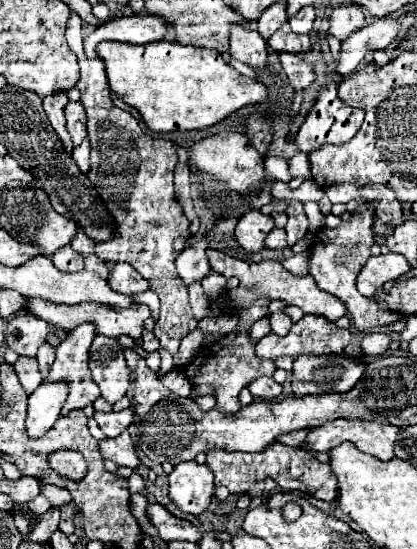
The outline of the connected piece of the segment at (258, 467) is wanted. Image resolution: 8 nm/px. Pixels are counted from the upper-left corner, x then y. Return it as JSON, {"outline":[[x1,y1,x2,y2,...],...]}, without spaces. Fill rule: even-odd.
{"outline":[[272,442,266,450,256,454,246,452,224,452,222,448,208,450,206,452,206,466,214,472,216,480,214,484,222,484,230,490,230,494,244,494,254,484,262,482,266,476,274,478,282,490,300,490,304,494,310,494,314,498,332,502,336,498,336,478,332,476,332,470,328,464,318,462,312,454,308,454,304,448,292,448,280,442]]}

